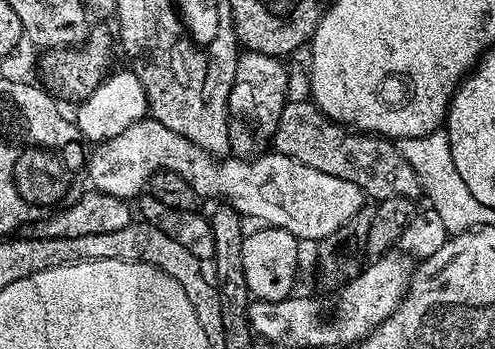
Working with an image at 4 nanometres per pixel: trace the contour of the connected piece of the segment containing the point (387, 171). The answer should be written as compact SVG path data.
M309 99L287 101L272 144L277 153L356 184L363 190L365 197L373 201L390 197L408 197L413 200L421 197L419 179L392 140L338 124L328 119Z

